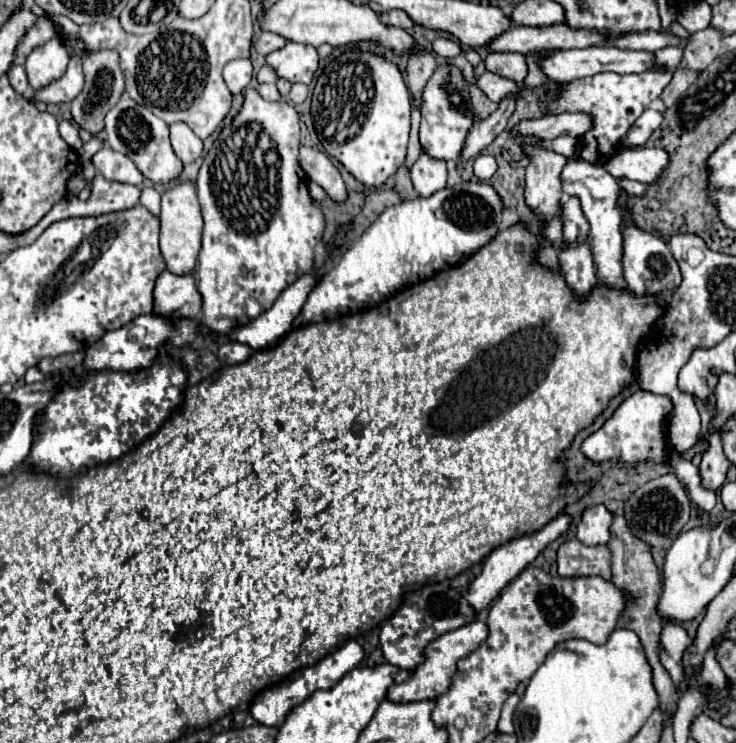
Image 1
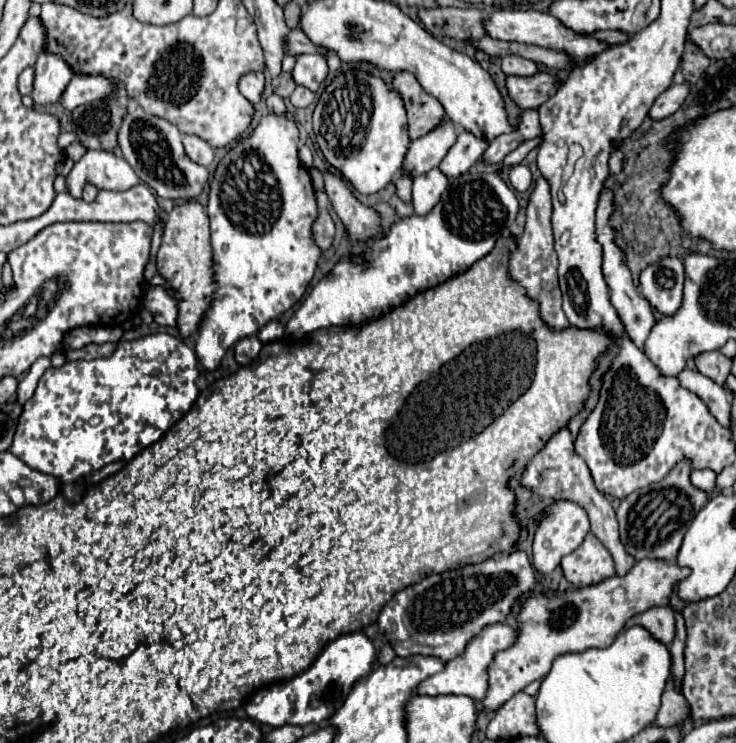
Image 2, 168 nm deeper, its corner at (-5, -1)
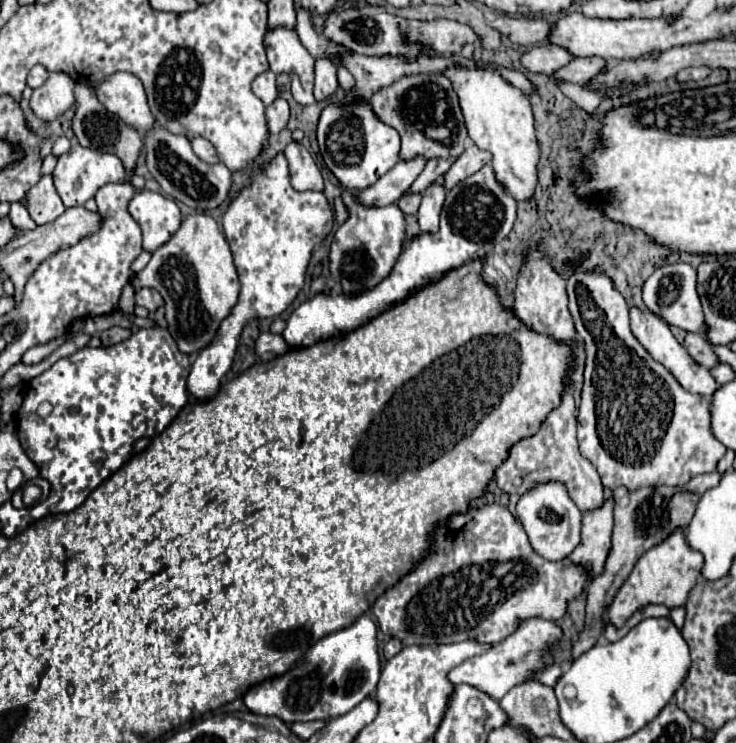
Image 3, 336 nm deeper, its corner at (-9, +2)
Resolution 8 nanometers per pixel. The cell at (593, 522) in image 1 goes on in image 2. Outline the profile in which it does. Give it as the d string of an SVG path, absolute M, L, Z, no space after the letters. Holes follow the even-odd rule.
M568 500L556 502L554 506L548 508L548 516L538 524L538 530L534 534L534 566L542 574L552 572L560 564L562 556L574 552L584 542L588 532L590 532L590 520L580 504Z

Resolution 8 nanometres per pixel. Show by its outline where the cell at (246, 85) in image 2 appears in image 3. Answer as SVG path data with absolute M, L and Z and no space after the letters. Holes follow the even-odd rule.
M272 71L260 73L254 83L252 83L252 91L256 97L262 99L264 105L274 103L274 99L278 97L278 89L276 89L276 75Z

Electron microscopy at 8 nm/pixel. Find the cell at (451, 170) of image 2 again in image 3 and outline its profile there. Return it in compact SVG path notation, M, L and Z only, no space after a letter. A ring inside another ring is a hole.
M442 159L428 161L426 167L424 167L424 171L418 175L418 179L410 185L410 189L408 189L406 193L422 193L428 185L432 185L438 177L442 177L452 163L454 163L454 161L442 161Z

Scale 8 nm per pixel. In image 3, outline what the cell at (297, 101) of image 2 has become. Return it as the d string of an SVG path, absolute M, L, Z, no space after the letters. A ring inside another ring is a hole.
M288 29L266 33L266 53L270 70L285 73L285 66L292 67L292 95L300 105L314 103L314 58L308 53L298 35Z

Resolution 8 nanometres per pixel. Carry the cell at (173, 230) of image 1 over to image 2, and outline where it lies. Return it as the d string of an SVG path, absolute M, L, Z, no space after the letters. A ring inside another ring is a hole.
M196 200L180 202L172 208L166 220L162 244L156 254L158 274L166 280L166 284L176 292L178 302L182 304L182 324L178 324L180 334L188 338L196 332L200 318L208 306L208 298L214 290L212 278L212 248L210 248L210 222L202 204Z

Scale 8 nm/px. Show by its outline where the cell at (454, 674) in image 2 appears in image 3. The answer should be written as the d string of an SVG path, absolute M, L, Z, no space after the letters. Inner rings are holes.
M528 619L516 629L516 633L512 633L510 637L506 637L504 641L494 645L490 651L486 651L478 657L472 657L472 659L464 661L462 665L454 667L448 673L448 677L450 677L450 681L454 681L454 685L468 683L468 685L482 689L484 693L490 693L490 697L494 697L494 699L502 699L512 687L524 683L540 669L554 663L552 647L556 647L560 643L560 639L562 639L562 629L554 621Z

